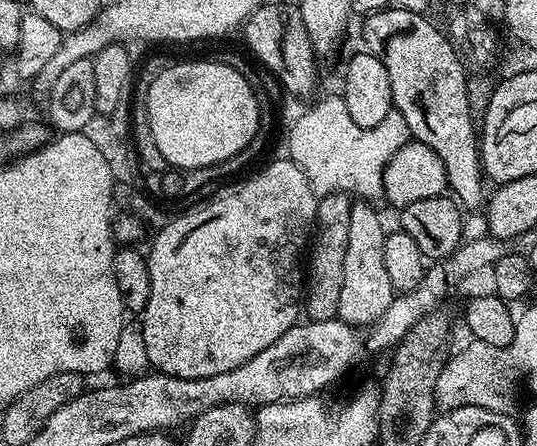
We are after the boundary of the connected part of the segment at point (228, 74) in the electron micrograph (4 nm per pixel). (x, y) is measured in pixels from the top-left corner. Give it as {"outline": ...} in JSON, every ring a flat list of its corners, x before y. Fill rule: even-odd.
{"outline":[[221,60,174,62,148,88,147,119,156,147,171,167,193,172,234,158,260,131,254,89,242,72]]}

